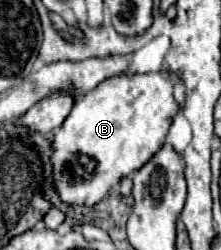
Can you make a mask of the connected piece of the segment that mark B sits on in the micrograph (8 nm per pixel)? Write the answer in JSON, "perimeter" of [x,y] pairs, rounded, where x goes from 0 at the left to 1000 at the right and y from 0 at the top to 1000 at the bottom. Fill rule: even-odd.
{"perimeter":[[[769,292],[534,300],[462,324],[443,356],[335,412],[281,508],[235,540],[235,740],[299,820],[425,828],[452,812],[552,708],[661,660],[742,580],[751,516],[787,452],[814,444],[778,380]]]}

